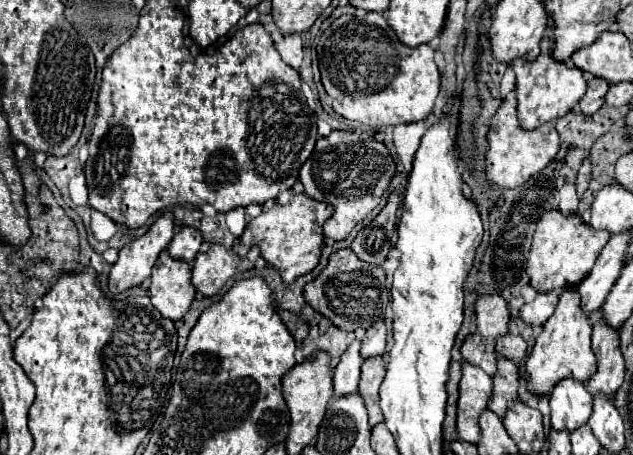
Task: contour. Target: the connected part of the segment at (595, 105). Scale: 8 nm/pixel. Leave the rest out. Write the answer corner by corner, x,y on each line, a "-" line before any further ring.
587,76
587,92
579,100
579,112
583,112
583,114
597,112
603,104
603,98
605,98
607,90
609,90
609,82
603,82
603,78

